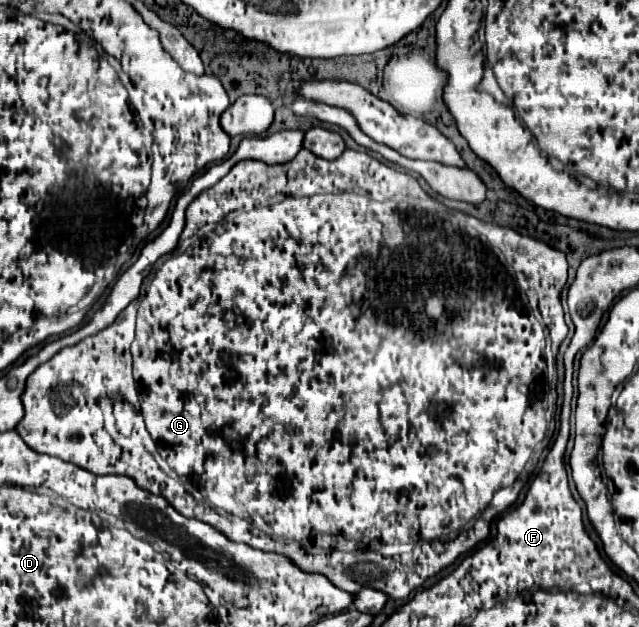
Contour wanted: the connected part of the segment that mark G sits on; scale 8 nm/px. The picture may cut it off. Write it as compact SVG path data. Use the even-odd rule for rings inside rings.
M348 148L342 152L342 156L338 156L338 160L324 160L308 150L300 150L298 156L286 164L268 166L258 160L238 162L216 186L204 190L188 206L180 241L188 238L196 240L182 254L176 250L160 264L144 300L140 302L138 298L126 310L122 310L114 324L96 334L98 340L90 336L92 340L82 340L76 346L68 346L30 374L22 396L26 414L16 426L16 432L22 436L22 440L38 454L56 456L94 474L126 474L134 478L142 490L154 492L158 496L165 492L167 501L178 512L182 512L182 516L202 520L212 528L218 528L218 532L224 536L230 536L230 540L250 544L252 548L262 548L264 552L290 556L290 560L294 560L298 568L304 568L304 572L324 574L336 588L350 594L360 592L362 588L374 588L384 592L388 598L404 600L416 588L420 588L426 578L438 574L460 554L486 540L492 518L502 514L518 496L500 492L516 482L524 464L528 462L526 456L532 456L532 450L544 439L547 431L544 396L552 386L546 383L546 370L556 368L556 359L544 357L544 349L548 344L546 339L549 338L549 332L554 352L559 351L568 333L560 304L560 292L566 284L566 256L546 242L522 236L507 226L487 223L450 210L438 200L430 198L410 174L396 173L394 168L378 162L365 151ZM134 324L138 334L136 338ZM464 350L476 350L480 356L480 366L492 360L498 362L498 370L492 370L492 374L474 374L470 362L466 362ZM132 360L134 380L138 384L142 402L140 412L150 434L144 432L144 436L128 436L132 440L128 440L130 450L126 450L124 446L116 444L116 440L104 428L104 412L108 408L108 400L120 396L122 384L130 380ZM150 435L156 445L150 445Z

